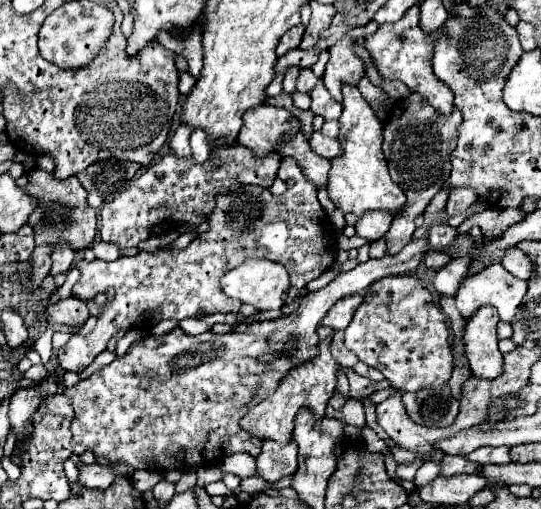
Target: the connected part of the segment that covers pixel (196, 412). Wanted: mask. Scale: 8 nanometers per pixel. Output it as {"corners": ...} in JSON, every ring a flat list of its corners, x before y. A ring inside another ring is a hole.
{"corners":[[422,238,418,242,406,244,402,252,396,256,384,256,378,260,368,260,364,264,358,264,354,270,336,276,328,286,316,292,308,292,308,296,300,300,296,312,276,320,252,322,248,330,242,334,238,332,214,334,208,330,204,334,190,336,182,328,176,328,168,334,150,336,144,342,134,344,124,358,116,358,112,364,100,368,90,378,64,390,64,396,70,398,74,408,74,420,70,424,74,452,82,454,84,450,94,450,96,456,108,456,111,462,126,462,134,470,156,470,160,474,166,474,170,470,186,472,202,466,204,468,220,466,224,458,234,456,238,452,246,452,256,458,260,452,258,440,252,442,252,436,240,432,238,428,238,420,248,412,248,404,252,402,252,398,266,400,268,396,274,394,282,378,292,368,318,356,320,338,316,328,334,302,366,290,372,282,380,278,398,276,414,270,428,250,432,250,430,242],[234,436,238,438,236,442,242,442,244,438,246,448,228,448,228,438]]}

